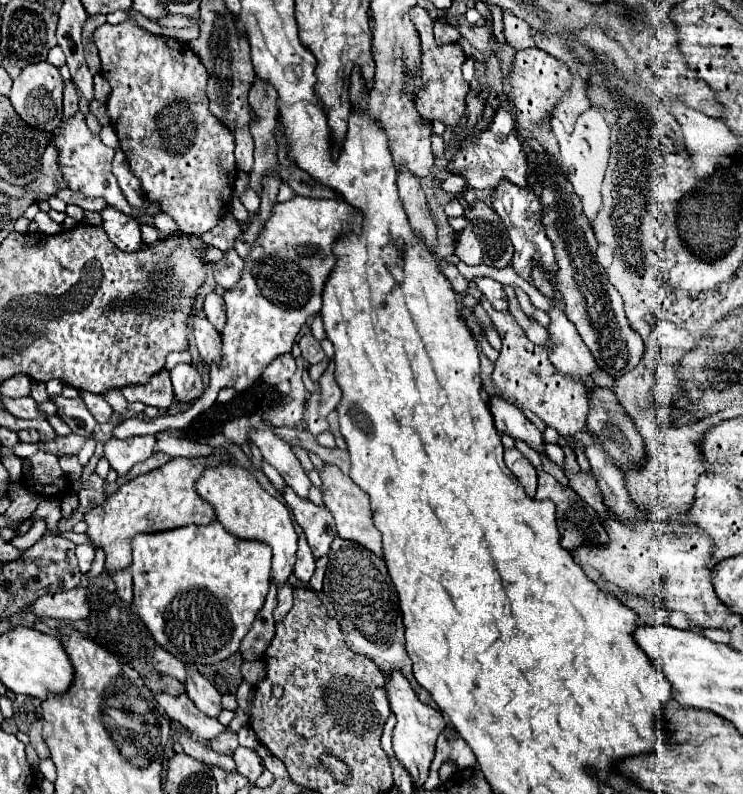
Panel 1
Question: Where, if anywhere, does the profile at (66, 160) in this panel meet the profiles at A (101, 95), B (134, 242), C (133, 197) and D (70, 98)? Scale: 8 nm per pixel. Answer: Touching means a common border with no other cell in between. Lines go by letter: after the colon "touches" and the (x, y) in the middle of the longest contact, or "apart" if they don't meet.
A: apart
B: touches (121, 212)
C: touches (118, 182)
D: touches (70, 117)

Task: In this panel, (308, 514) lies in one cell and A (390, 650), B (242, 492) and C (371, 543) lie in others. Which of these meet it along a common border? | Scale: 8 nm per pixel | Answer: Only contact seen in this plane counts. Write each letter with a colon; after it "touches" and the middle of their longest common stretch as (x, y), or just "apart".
A: touches (330, 544)
B: touches (289, 512)
C: touches (333, 517)

